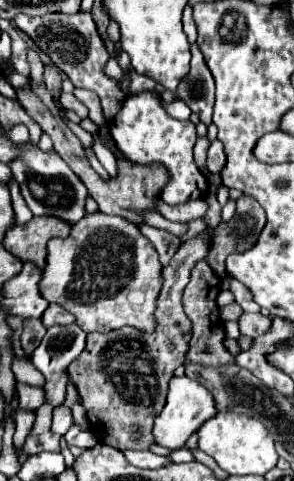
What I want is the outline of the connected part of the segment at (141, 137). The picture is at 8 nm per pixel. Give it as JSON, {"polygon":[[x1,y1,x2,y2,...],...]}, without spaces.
{"polygon":[[138,93,128,95,122,103,120,113,110,123,110,135,116,141,116,147,128,155,134,163,152,163,162,161,166,169,172,175,172,185,164,187,162,201,168,205,180,205,190,199,204,197,208,193,208,181,200,173,200,169,194,165,192,159,192,147,196,143,196,125,188,121,172,119,162,105,158,103,158,97,152,93]]}

